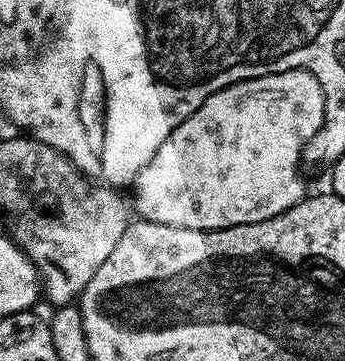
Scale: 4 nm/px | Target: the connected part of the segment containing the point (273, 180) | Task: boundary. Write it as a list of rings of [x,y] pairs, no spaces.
[[[307,70],[246,78],[208,96],[208,100],[160,144],[156,156],[144,164],[134,179],[132,206],[138,209],[137,217],[176,228],[219,230],[280,216],[307,197],[306,182],[298,166],[303,165],[302,154],[312,136],[320,132],[325,111],[324,88],[320,88],[320,80]]]

